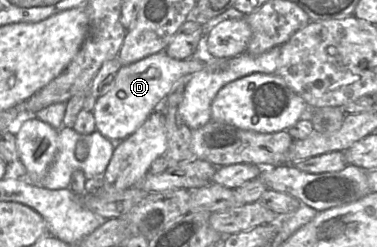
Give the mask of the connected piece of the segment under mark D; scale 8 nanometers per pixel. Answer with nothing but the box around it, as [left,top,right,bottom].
[93,51,227,143]

